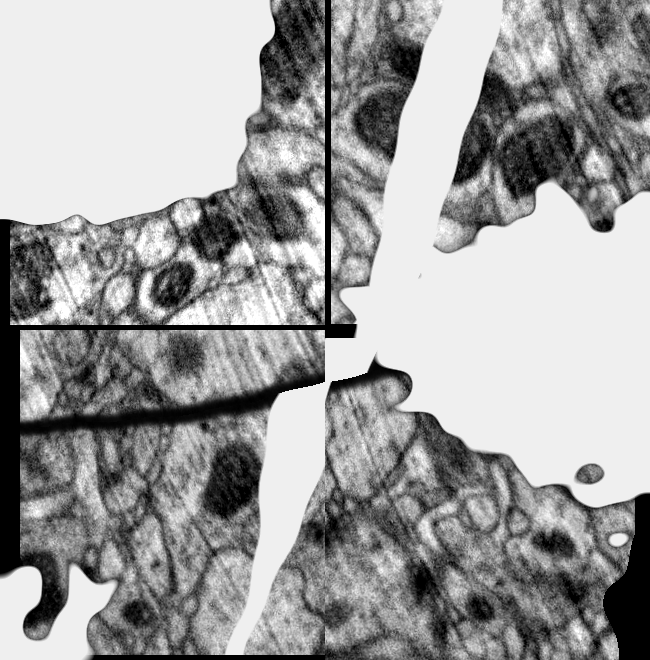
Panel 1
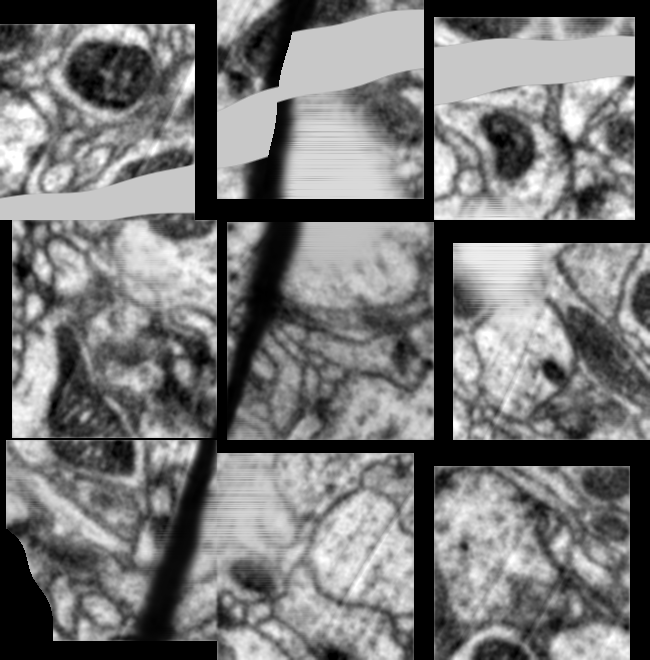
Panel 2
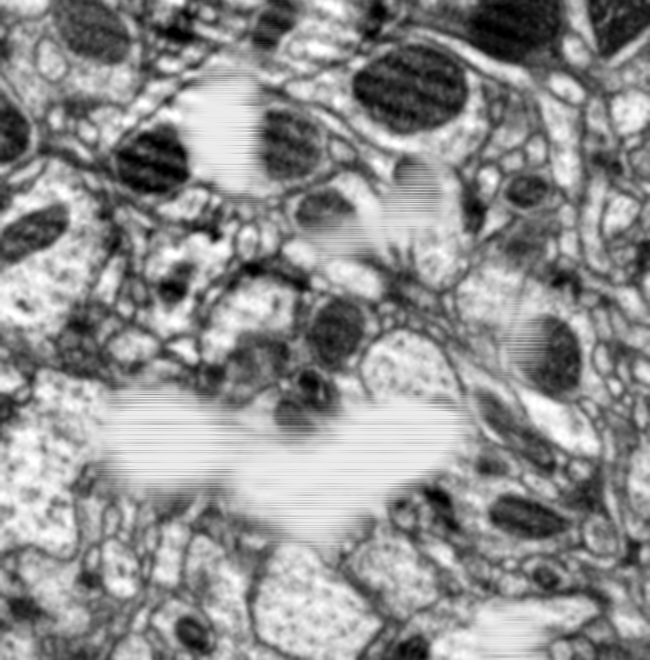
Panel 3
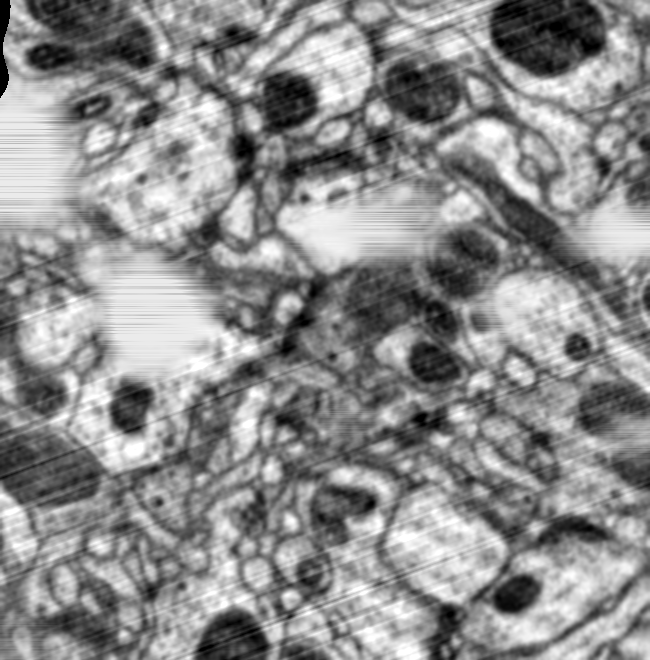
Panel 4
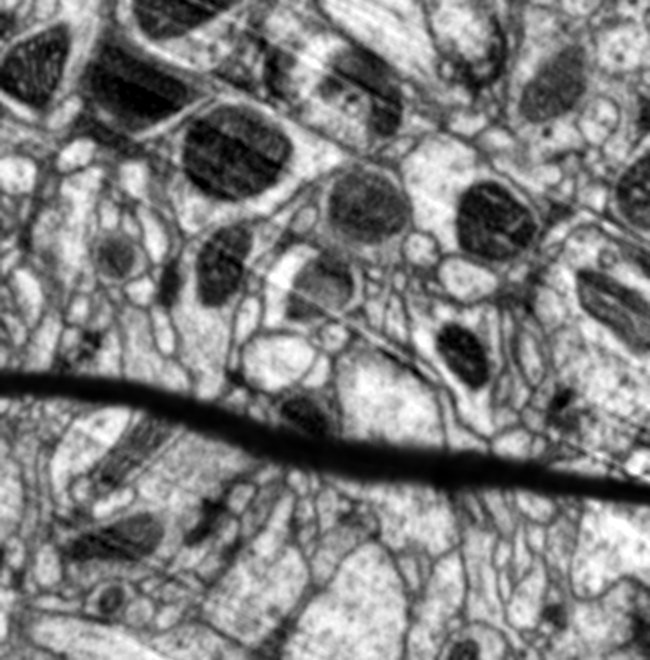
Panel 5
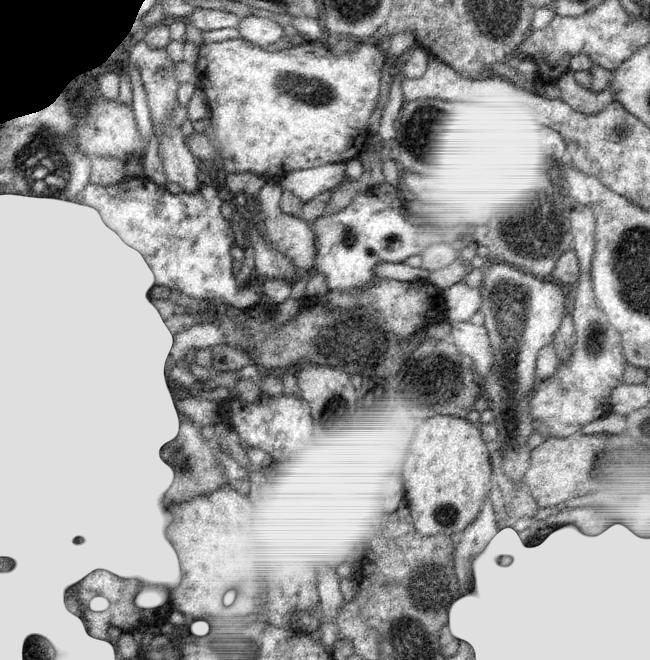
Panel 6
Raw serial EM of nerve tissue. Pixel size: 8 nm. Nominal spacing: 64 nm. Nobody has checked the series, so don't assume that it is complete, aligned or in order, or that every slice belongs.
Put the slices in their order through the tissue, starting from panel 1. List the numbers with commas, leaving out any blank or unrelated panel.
1, 2, 5, 3, 6, 4

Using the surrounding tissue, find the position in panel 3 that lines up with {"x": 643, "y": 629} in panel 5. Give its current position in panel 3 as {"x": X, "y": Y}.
{"x": 8, "y": 590}

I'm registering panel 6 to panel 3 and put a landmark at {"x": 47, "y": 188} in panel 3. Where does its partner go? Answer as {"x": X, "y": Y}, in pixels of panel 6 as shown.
{"x": 347, "y": 71}

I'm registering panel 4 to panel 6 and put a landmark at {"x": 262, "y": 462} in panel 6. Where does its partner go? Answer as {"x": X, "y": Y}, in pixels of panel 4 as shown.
{"x": 406, "y": 444}

